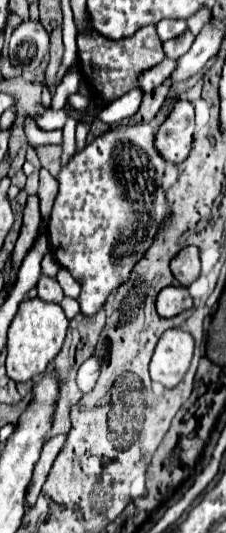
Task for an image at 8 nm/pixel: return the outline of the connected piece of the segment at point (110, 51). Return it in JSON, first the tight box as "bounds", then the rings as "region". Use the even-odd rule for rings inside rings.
{"bounds":[78,26,164,100],"region":[[[146,26],[138,30],[138,34],[130,38],[122,38],[122,42],[110,42],[110,38],[102,38],[100,34],[78,34],[78,60],[80,60],[80,70],[88,86],[94,90],[94,98],[106,98],[106,100],[116,100],[128,90],[136,88],[136,78],[140,72],[160,64],[164,60],[164,50],[162,50],[162,40],[156,34],[156,26]],[[106,72],[116,84],[106,84]]]}

